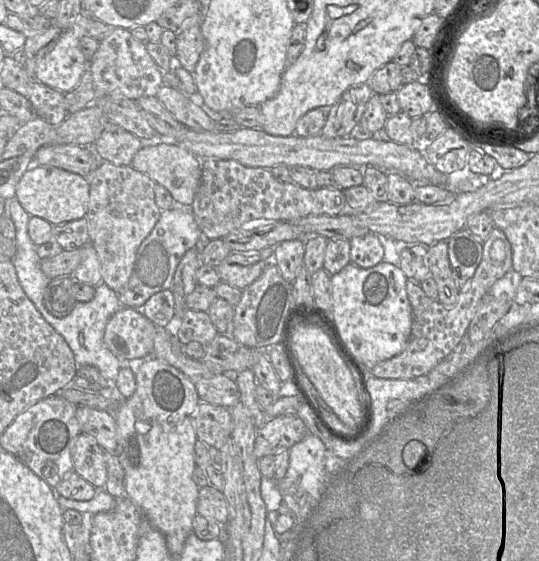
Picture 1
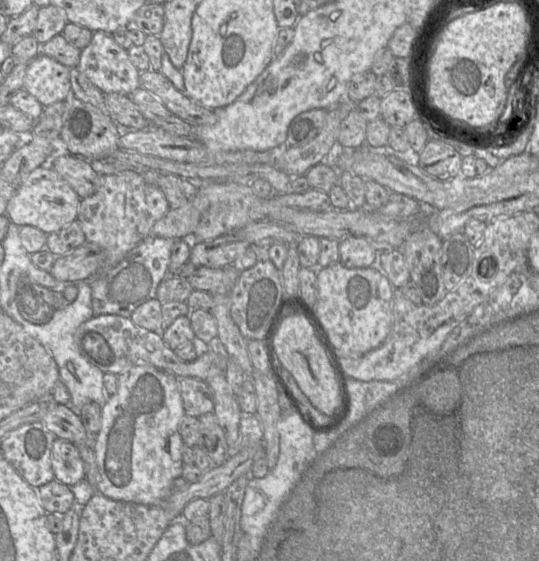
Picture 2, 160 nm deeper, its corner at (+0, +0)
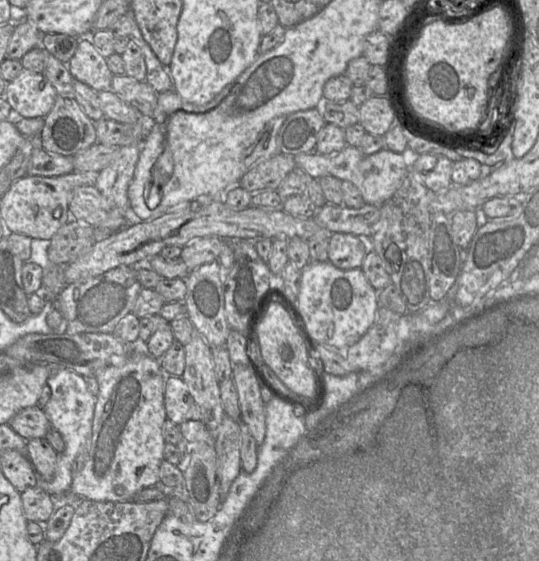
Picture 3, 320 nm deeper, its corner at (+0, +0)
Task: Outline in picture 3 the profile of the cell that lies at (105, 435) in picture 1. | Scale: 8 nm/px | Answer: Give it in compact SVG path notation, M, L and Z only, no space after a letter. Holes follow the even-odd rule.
M38 405L21 410L11 418L8 425L26 440L43 439L52 428L43 408Z

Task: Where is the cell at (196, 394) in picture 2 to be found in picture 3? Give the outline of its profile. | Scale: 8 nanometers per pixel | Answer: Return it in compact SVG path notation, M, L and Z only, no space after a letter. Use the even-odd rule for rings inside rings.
M170 376L165 381L164 406L167 419L180 425L185 421L185 415L195 401L188 387L180 377Z

